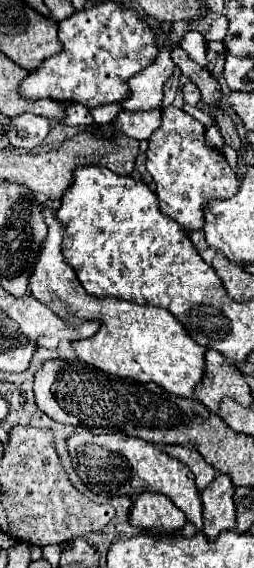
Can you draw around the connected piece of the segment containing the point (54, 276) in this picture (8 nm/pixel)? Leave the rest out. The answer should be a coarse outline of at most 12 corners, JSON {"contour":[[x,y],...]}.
{"contour":[[49,226],[29,292],[99,370],[195,398],[205,352],[165,308],[85,292]]}

